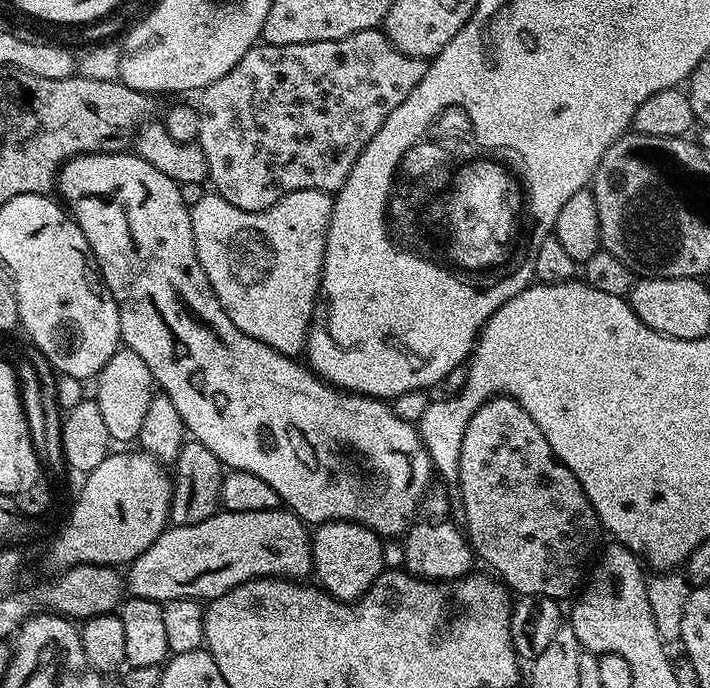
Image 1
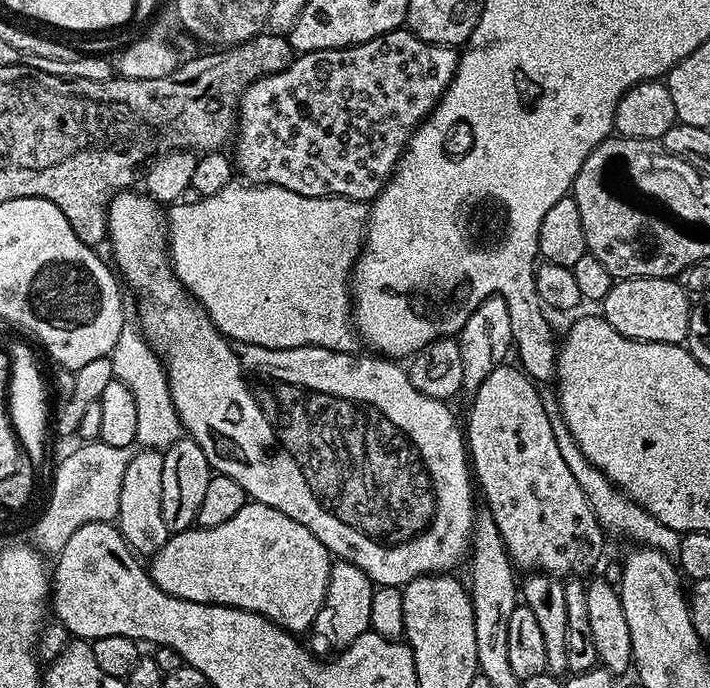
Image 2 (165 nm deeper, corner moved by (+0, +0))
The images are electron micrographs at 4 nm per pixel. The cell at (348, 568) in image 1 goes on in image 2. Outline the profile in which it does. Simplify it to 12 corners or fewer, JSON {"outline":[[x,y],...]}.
{"outline":[[336,560],[310,629],[328,658],[371,629],[372,580]]}

